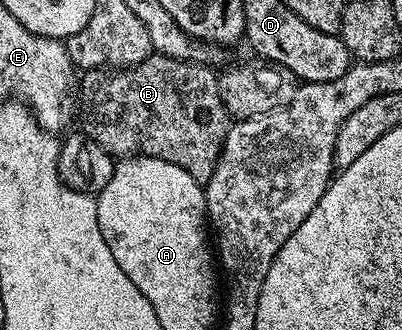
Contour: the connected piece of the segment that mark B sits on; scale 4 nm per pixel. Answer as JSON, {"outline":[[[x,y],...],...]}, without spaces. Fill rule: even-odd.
{"outline":[[[151,53],[134,67],[87,71],[80,79],[81,134],[96,141],[115,157],[147,155],[180,165],[197,183],[205,185],[218,164],[218,155],[232,126],[231,116],[220,101],[218,75],[210,72],[205,63],[192,63],[185,59],[173,59],[167,55]]]}

